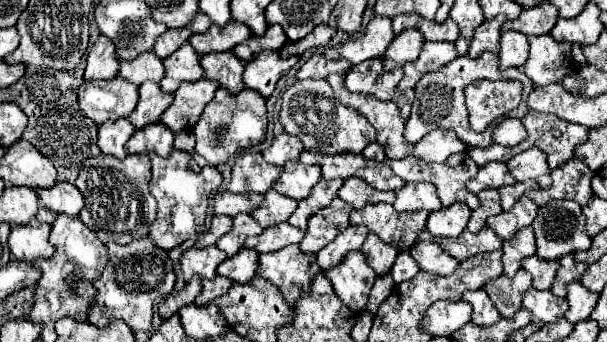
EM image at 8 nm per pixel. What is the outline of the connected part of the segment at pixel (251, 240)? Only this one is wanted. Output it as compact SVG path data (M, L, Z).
M286 221L286 223L278 223L276 227L264 229L262 235L258 235L258 237L248 237L246 245L250 249L256 249L258 253L270 253L270 251L278 251L290 243L300 243L302 237L304 237L304 231L292 227Z

